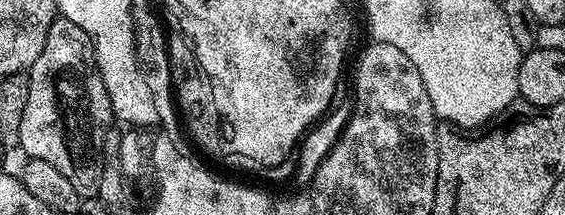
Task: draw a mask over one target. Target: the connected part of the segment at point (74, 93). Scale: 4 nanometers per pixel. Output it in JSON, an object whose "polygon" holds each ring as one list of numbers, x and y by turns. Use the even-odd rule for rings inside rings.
{"polygon":[[56,16,49,27,49,35,45,35,45,47,29,72,29,103,25,103,25,116,21,118,19,149,27,152,26,156,30,159,45,159,45,163,57,167,57,171,61,171,61,175,65,175,65,179,69,179,69,183,73,183,85,199,94,198,101,183,103,141,108,129,112,128,113,114,105,83,95,68,95,52,89,35,85,35,85,31,81,31,81,27,69,18]]}

